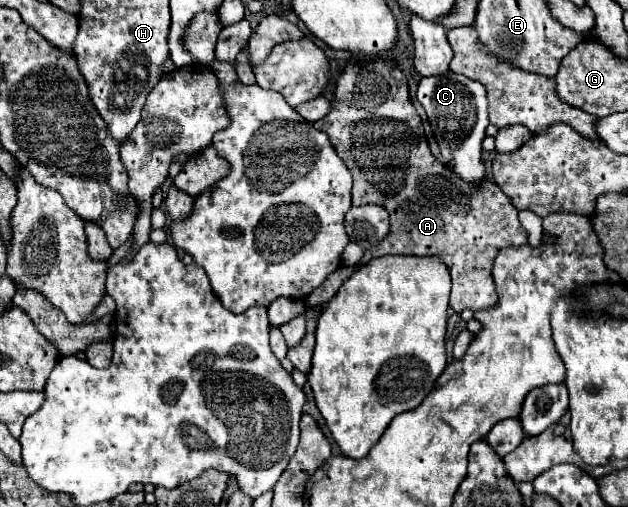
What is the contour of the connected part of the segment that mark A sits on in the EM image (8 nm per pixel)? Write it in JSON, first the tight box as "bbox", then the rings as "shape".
{"bbox":[305,59,527,313],"shape":[[[361,59],[357,63],[347,63],[341,75],[335,79],[335,99],[331,101],[331,111],[313,123],[315,129],[329,135],[331,145],[335,147],[337,155],[343,159],[347,169],[353,175],[353,205],[365,205],[375,203],[389,211],[391,217],[391,229],[389,235],[375,247],[365,249],[363,259],[353,267],[341,267],[333,271],[325,279],[321,287],[317,287],[309,299],[305,301],[309,305],[325,305],[333,299],[337,293],[337,287],[353,273],[359,265],[369,263],[375,257],[383,255],[437,255],[441,257],[453,279],[451,289],[451,309],[455,313],[461,313],[463,309],[485,309],[497,303],[497,291],[493,283],[493,259],[497,253],[511,245],[525,245],[527,243],[527,231],[521,227],[517,219],[517,209],[507,199],[507,195],[491,181],[485,181],[479,191],[475,191],[473,185],[461,181],[451,173],[451,169],[443,163],[439,163],[425,139],[425,131],[421,125],[421,117],[415,111],[411,97],[409,97],[409,85],[403,71],[397,67],[397,63],[387,59]]]}

